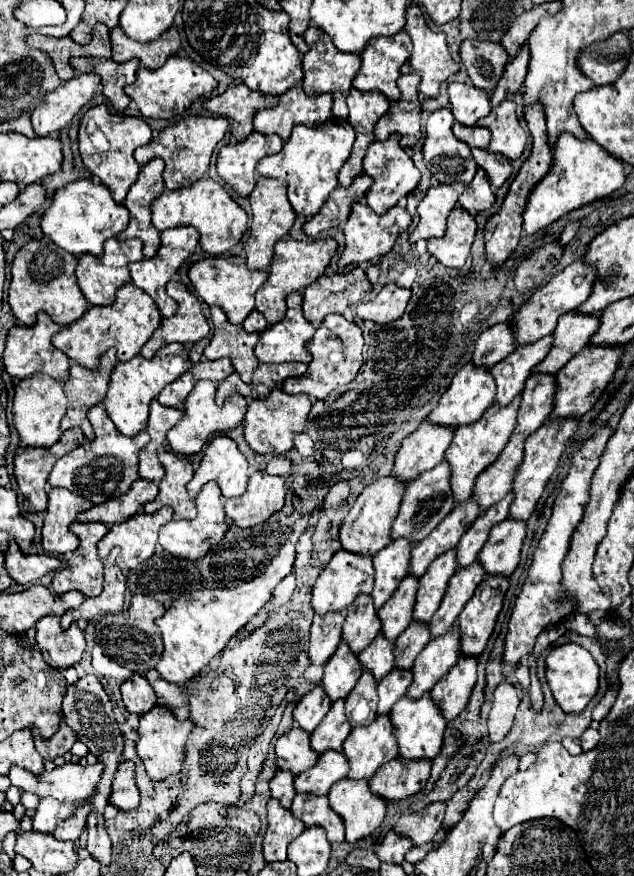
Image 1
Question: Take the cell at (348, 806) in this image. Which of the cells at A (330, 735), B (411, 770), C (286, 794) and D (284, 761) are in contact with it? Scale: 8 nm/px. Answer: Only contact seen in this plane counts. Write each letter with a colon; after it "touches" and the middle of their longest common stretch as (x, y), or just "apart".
A: apart
B: touches (375, 793)
C: apart
D: apart

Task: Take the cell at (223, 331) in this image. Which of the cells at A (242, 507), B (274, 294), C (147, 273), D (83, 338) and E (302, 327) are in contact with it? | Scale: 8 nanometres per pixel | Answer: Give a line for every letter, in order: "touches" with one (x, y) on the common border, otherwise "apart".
A: apart
B: apart
C: apart
D: apart
E: touches (254, 349)

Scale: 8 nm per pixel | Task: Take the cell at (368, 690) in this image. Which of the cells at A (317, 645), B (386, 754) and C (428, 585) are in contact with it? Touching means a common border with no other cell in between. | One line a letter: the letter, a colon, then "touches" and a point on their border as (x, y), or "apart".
A: apart
B: touches (369, 722)
C: apart

